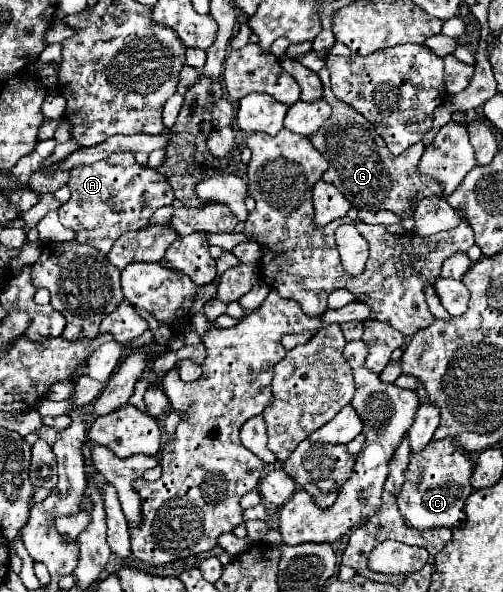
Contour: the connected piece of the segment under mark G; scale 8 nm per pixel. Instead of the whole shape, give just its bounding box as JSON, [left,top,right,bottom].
[309,67,453,217]

